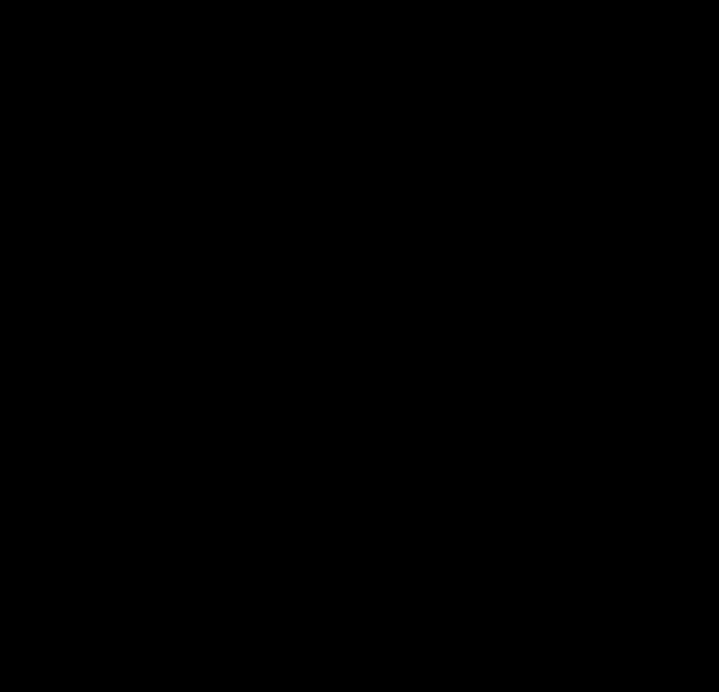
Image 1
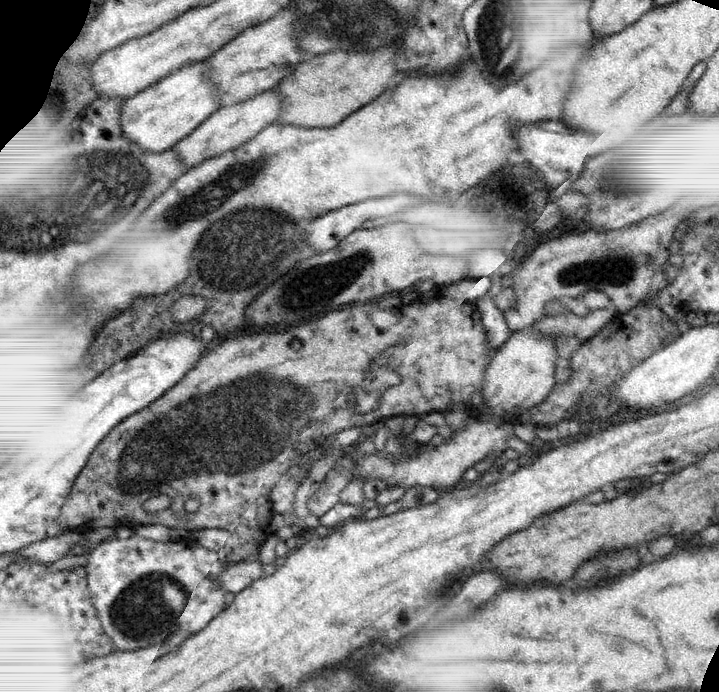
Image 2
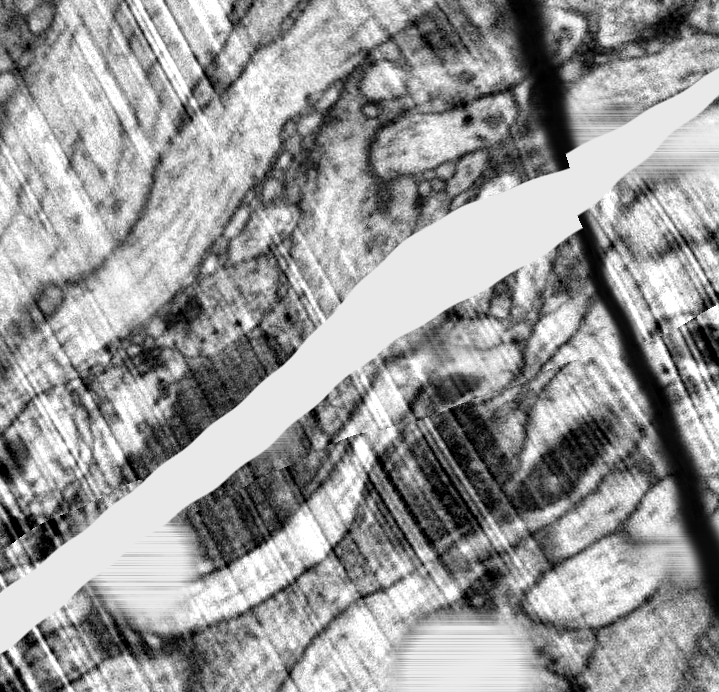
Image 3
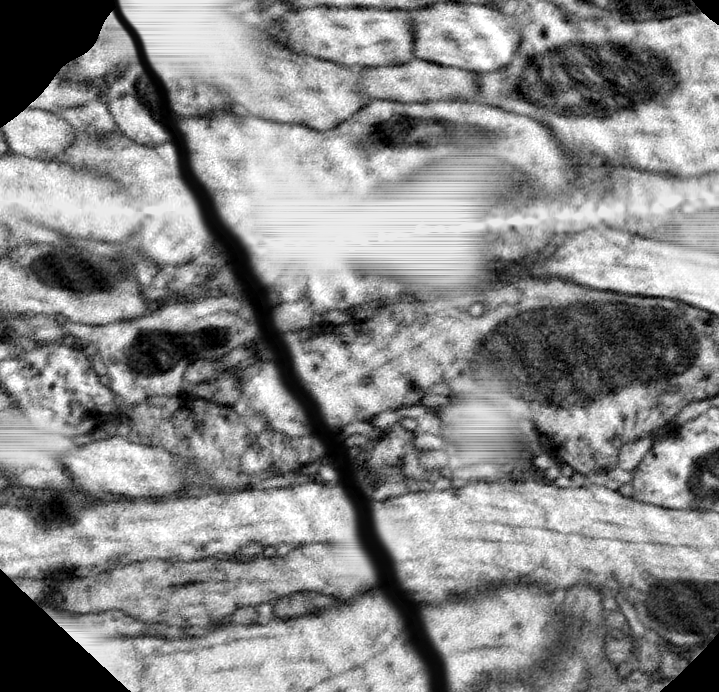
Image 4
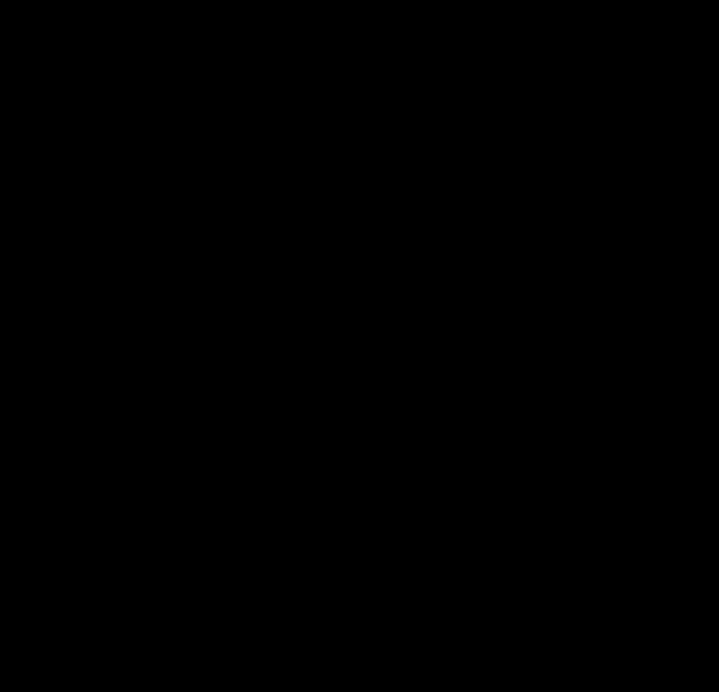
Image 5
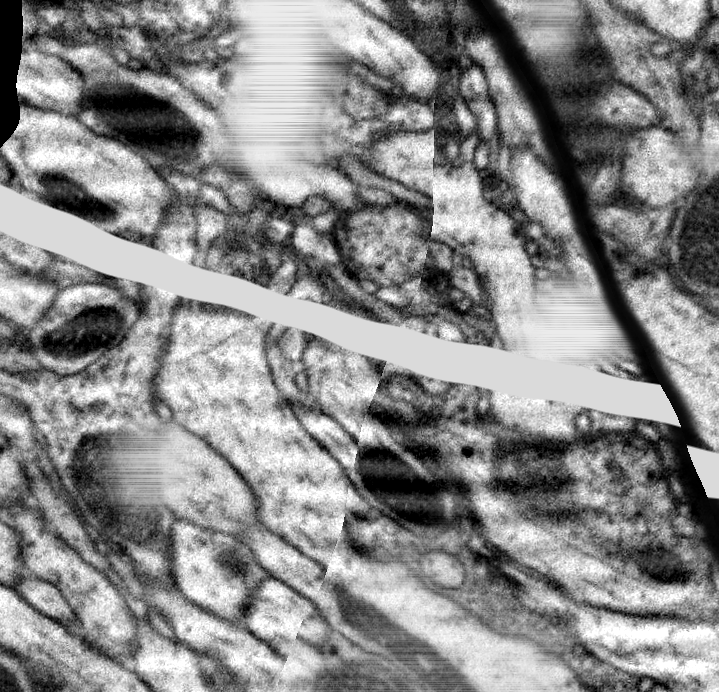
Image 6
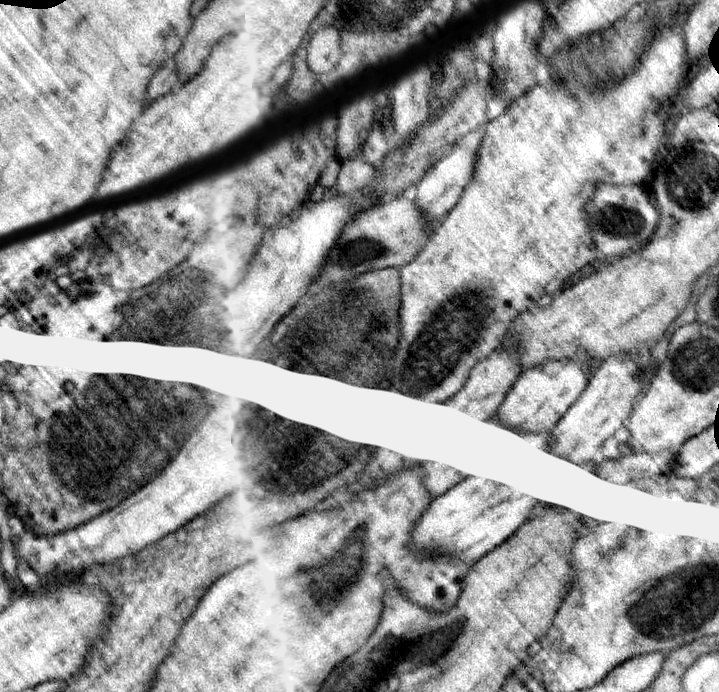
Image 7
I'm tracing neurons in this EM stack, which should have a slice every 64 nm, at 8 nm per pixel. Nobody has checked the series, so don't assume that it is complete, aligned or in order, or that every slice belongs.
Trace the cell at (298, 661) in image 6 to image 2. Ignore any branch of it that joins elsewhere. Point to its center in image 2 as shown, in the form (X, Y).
(154, 119)

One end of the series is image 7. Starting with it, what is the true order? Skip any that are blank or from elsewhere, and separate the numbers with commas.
7, 3, 4, 2, 6

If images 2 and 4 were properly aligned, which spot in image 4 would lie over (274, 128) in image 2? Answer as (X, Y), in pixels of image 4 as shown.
(383, 103)

